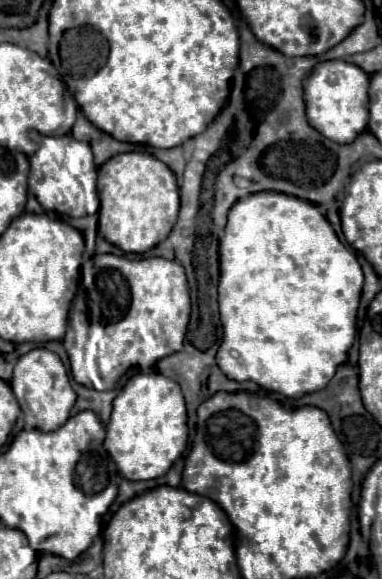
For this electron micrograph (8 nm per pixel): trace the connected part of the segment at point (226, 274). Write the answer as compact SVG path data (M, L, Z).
M256 192L256 194L250 194L242 200L238 200L228 212L228 224L226 224L224 236L220 240L218 304L220 304L220 322L224 328L224 338L216 352L216 364L230 380L236 380L236 382L252 380L258 386L262 386L270 392L284 394L288 398L302 398L304 394L322 390L330 382L330 378L336 374L338 364L344 364L348 360L348 350L356 338L356 312L358 312L358 304L360 304L362 284L364 284L364 274L362 274L362 268L360 268L356 256L338 240L330 222L324 218L324 214L312 202L306 202L306 200L288 196L288 194L280 194L280 192Z

